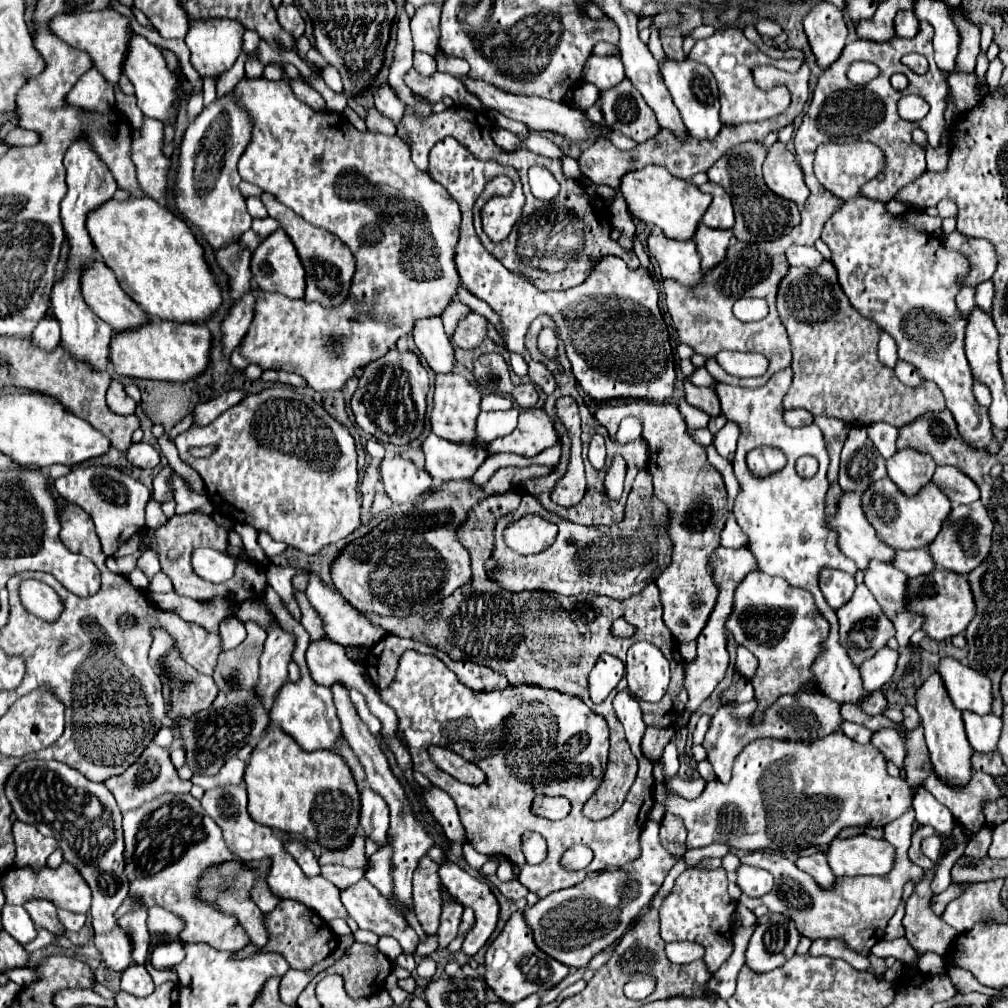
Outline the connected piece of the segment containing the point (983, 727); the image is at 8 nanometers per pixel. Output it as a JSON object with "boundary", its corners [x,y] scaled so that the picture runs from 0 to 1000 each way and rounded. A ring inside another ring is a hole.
{"boundary":[[[955,706],[959,732],[967,746],[971,748],[983,748],[989,744],[989,736],[993,730],[995,716],[993,712],[981,708],[981,710],[965,710],[965,706]]]}

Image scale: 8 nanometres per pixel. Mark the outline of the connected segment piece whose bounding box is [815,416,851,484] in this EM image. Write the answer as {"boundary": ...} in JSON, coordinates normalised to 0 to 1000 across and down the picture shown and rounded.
{"boundary":[[[809,413],[809,421],[814,425],[814,429],[818,431],[818,440],[822,446],[822,468],[820,468],[820,476],[826,480],[830,478],[830,470],[832,470],[832,452],[834,452],[834,444],[843,428],[843,423],[830,415],[820,415],[820,413]]]}

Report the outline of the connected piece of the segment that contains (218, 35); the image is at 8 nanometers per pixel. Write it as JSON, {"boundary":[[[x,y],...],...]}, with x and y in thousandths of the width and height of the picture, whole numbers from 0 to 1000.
{"boundary":[[[219,20],[219,24],[191,24],[184,38],[189,50],[189,63],[199,75],[225,71],[239,54],[239,24]]]}

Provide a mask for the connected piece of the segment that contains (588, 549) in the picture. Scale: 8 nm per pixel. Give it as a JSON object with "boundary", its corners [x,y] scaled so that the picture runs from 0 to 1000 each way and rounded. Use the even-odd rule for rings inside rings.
{"boundary":[[[636,466],[628,478],[628,486],[624,488],[622,494],[620,514],[608,522],[602,522],[604,526],[600,528],[600,532],[586,532],[586,528],[590,528],[592,522],[574,522],[561,514],[555,514],[545,506],[533,510],[555,522],[555,532],[551,540],[541,548],[517,552],[501,540],[499,526],[503,524],[505,518],[509,518],[509,512],[499,514],[491,526],[489,552],[495,558],[495,567],[491,569],[491,575],[495,577],[495,581],[507,587],[541,585],[564,591],[574,587],[622,587],[622,585],[634,587],[640,579],[650,577],[654,567],[666,560],[668,538],[662,532],[664,506],[658,498],[650,496],[646,470],[642,466]],[[564,534],[568,534],[570,540],[564,540],[563,538]]]}

